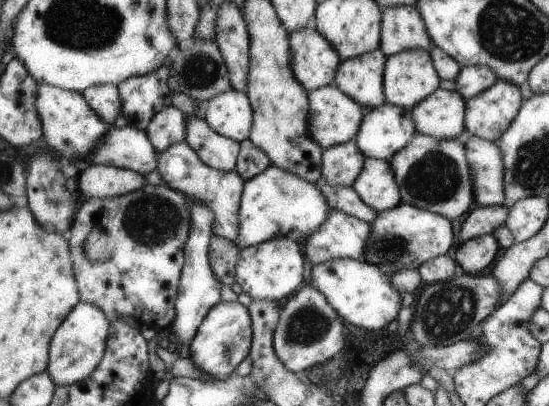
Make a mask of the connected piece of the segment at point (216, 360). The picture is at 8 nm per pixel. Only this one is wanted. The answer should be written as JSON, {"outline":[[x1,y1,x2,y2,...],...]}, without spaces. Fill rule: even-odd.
{"outline":[[220,301,206,313,196,334,188,344,194,365,210,379,227,379,233,369,248,356,252,325,248,309,236,301]]}

